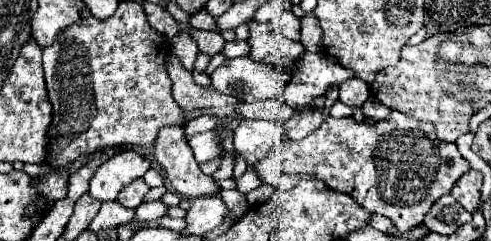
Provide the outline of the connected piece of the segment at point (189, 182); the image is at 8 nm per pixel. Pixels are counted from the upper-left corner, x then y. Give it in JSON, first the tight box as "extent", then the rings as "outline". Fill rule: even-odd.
{"extent":[155,125,219,199],"outline":[[[167,125],[159,131],[159,137],[155,139],[155,157],[179,195],[195,199],[219,193],[213,177],[207,177],[199,169],[199,163],[187,145],[183,125]]]}

